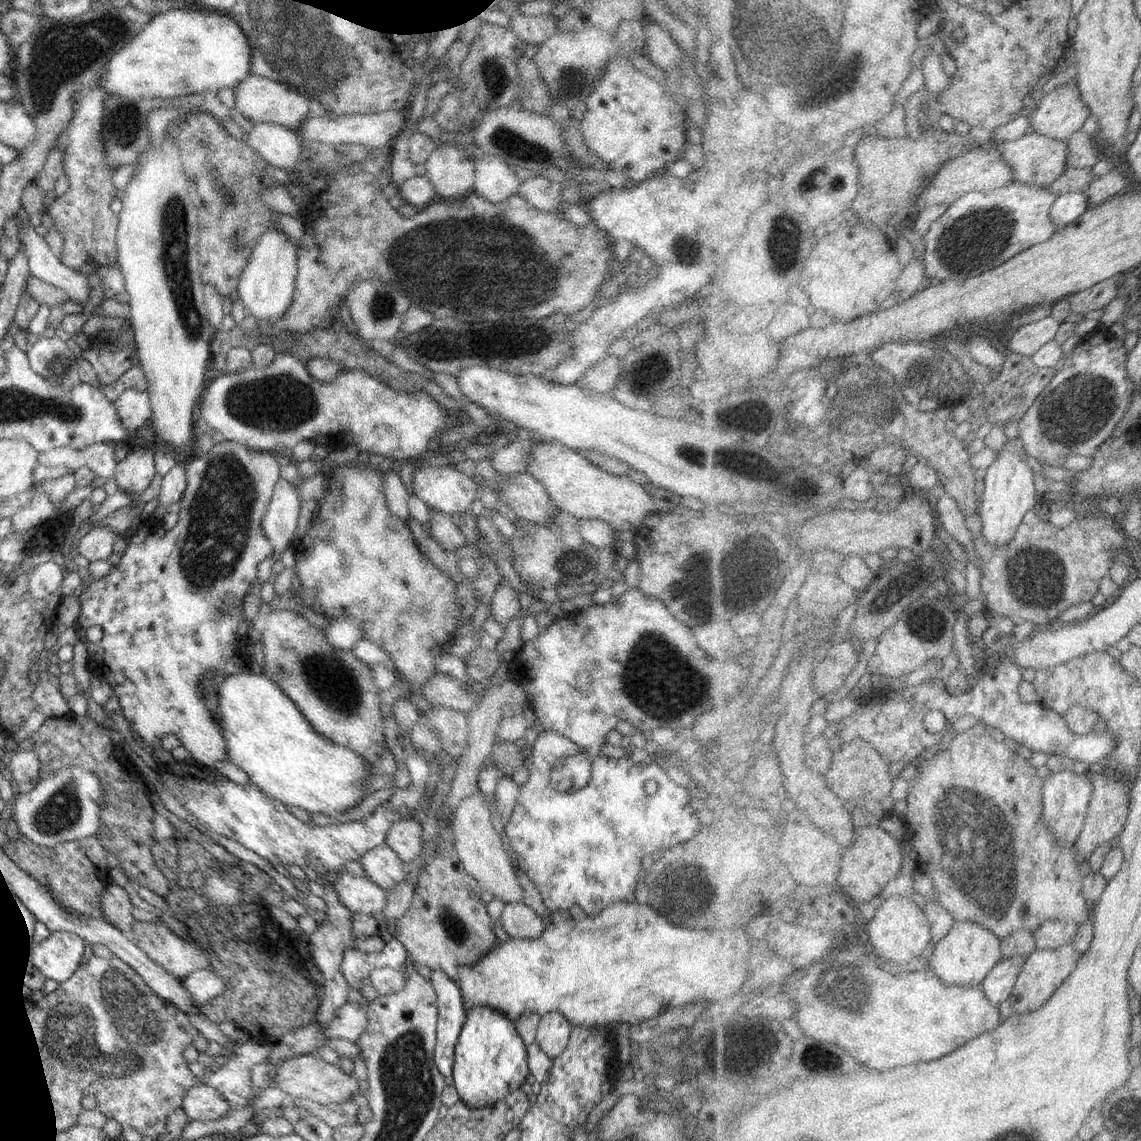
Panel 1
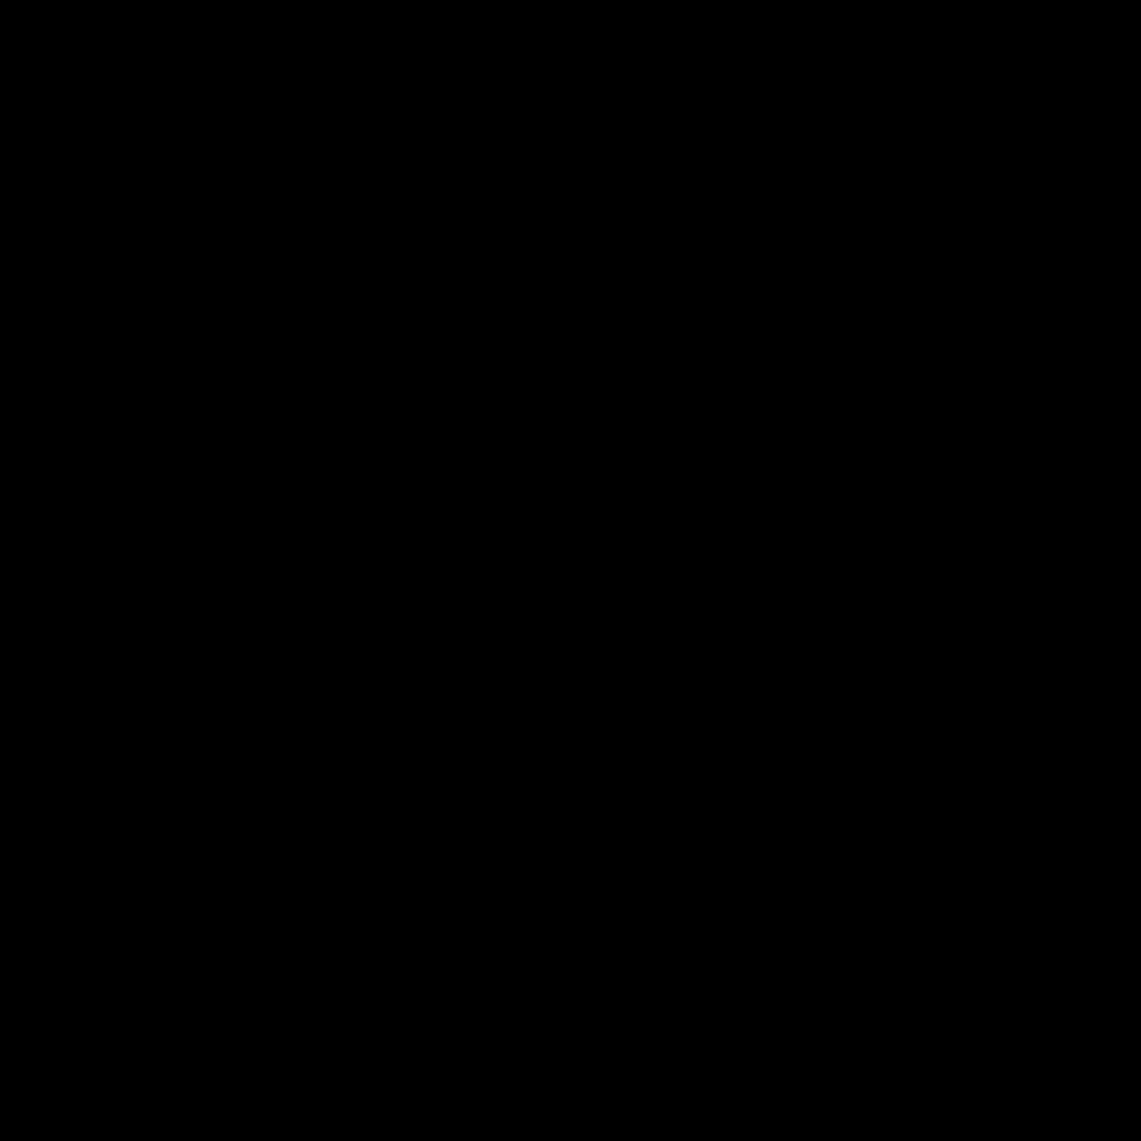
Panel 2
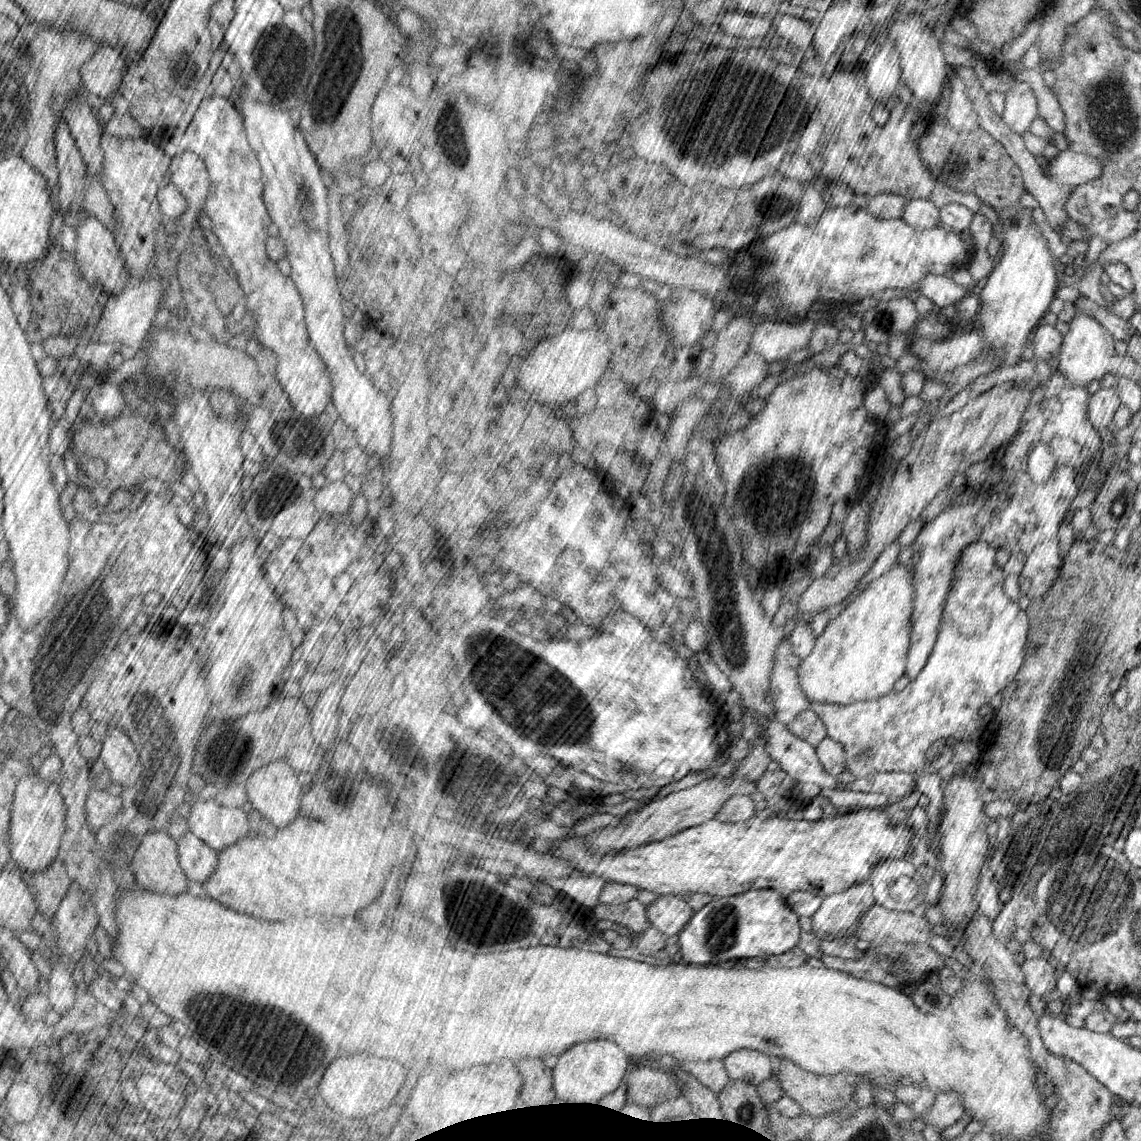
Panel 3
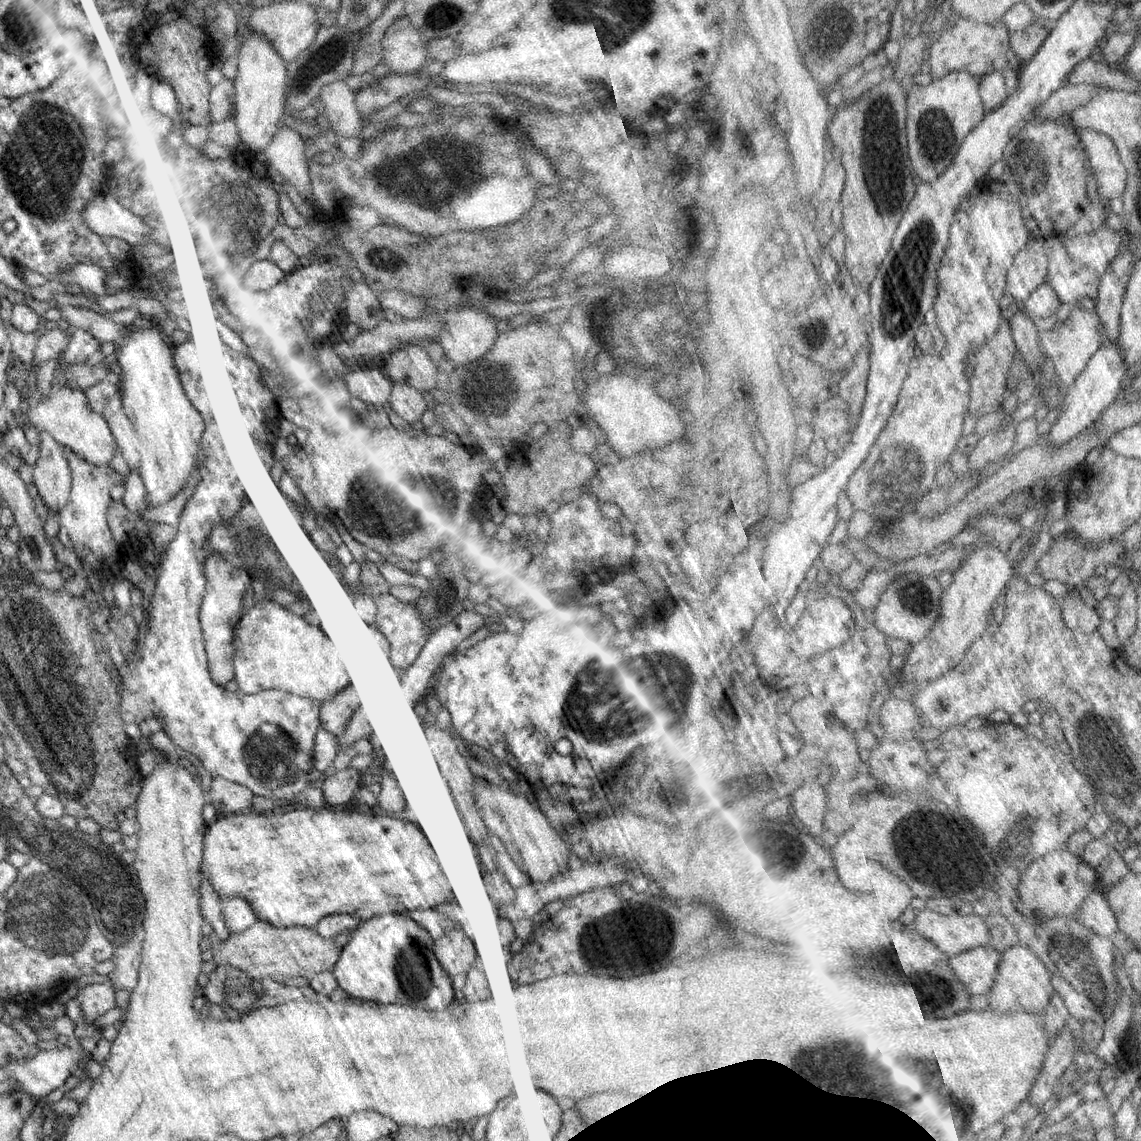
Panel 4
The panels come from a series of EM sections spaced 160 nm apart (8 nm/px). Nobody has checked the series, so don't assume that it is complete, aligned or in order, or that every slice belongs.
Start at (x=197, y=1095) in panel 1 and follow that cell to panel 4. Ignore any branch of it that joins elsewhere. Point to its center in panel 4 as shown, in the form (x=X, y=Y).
(x=94, y=1000)

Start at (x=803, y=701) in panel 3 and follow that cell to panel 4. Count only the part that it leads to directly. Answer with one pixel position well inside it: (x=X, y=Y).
(x=404, y=629)

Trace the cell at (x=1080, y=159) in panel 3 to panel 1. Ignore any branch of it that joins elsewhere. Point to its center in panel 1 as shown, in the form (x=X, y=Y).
(x=41, y=264)

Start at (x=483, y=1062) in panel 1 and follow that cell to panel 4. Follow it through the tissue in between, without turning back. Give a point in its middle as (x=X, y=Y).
(x=390, y=960)

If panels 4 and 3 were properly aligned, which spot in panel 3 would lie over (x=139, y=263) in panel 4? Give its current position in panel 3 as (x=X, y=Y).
(x=1012, y=215)

